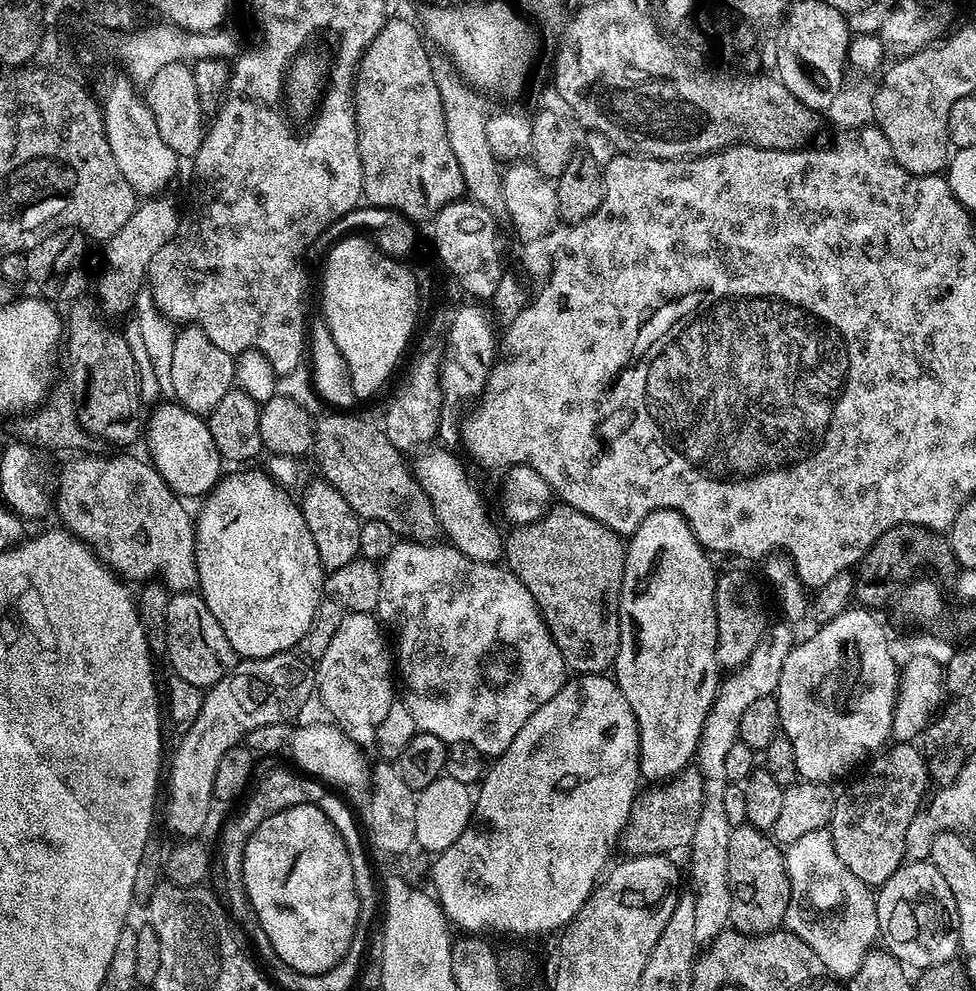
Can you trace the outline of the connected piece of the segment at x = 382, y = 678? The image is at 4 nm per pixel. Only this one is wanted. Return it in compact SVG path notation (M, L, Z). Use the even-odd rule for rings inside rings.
M347 612L342 616L342 620L339 622L338 626L335 628L327 646L323 647L321 651L321 656L317 663L318 667L318 678L316 677L316 692L319 696L320 700L325 708L325 710L331 715L329 716L335 723L342 724L344 730L350 737L355 740L360 740L362 738L368 737L368 739L375 733L376 728L379 723L386 718L387 711L390 710L390 706L392 703L395 703L396 696L394 696L394 658L392 655L391 647L388 646L380 632L380 628L382 629L381 623L379 619L373 614L369 612Z

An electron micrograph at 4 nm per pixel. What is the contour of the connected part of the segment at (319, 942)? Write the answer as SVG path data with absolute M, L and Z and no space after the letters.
M299 804L290 806L278 814L270 814L254 834L250 834L250 842L246 842L246 850L242 854L242 882L246 886L246 894L250 898L250 906L254 910L256 920L262 926L266 938L274 945L274 950L278 950L278 958L286 962L288 968L298 970L302 974L322 974L330 970L341 960L347 952L353 951L352 939L356 936L356 928L361 927L360 923L360 899L356 893L356 883L354 882L354 866L350 866L350 854L346 850L346 842L342 842L342 834L334 830L334 822L326 818L326 814L320 809L319 804Z

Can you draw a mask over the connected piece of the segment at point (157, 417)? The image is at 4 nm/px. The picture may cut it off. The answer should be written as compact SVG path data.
M169 402L169 404L157 403L152 409L152 417L146 420L146 440L148 436L148 452L151 463L164 475L164 480L172 488L173 492L181 498L197 496L203 498L215 488L216 483L222 479L220 464L222 457L218 446L214 444L214 437L210 434L210 426L205 417L197 412L186 410L181 404Z

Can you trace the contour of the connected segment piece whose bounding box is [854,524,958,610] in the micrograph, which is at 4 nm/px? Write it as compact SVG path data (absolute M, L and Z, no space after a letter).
M899 524L886 530L886 534L882 534L882 538L874 542L874 546L870 546L868 553L854 569L855 603L869 610L880 610L883 604L890 603L899 592L901 595L906 585L923 573L920 572L923 568L933 568L937 577L955 577L958 565L947 539L941 533L931 532L929 528L917 524Z

